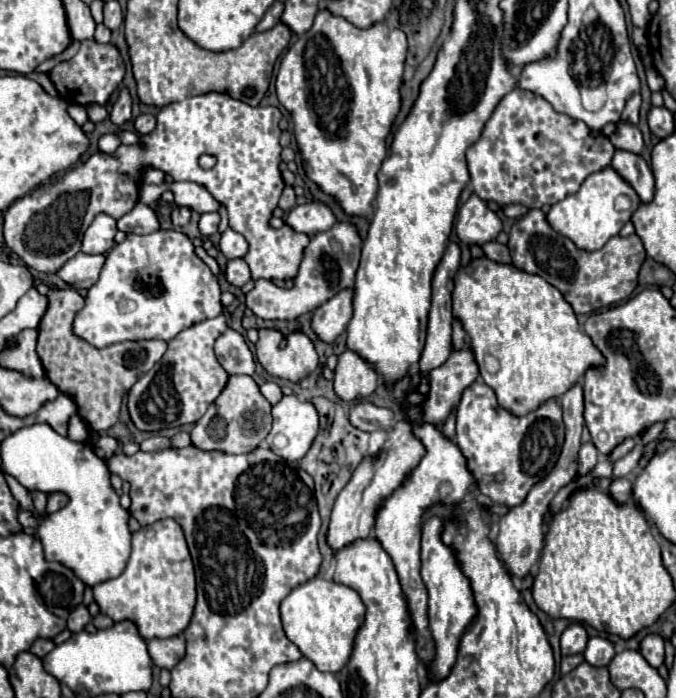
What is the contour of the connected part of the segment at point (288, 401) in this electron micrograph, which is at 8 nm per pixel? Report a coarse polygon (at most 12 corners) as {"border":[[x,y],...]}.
{"border":[[284,396],[272,406],[270,450],[300,460],[318,434],[312,402]]}

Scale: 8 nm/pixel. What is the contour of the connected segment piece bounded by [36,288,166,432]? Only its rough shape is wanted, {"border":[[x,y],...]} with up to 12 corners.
{"border":[[50,290],[38,326],[46,378],[90,430],[118,422],[122,396],[164,340],[102,350],[74,338],[82,296]]}

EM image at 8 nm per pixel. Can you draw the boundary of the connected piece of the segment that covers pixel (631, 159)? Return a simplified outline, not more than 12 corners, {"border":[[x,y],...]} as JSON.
{"border":[[616,150],[612,168],[642,204],[654,198],[654,176],[642,156]]}

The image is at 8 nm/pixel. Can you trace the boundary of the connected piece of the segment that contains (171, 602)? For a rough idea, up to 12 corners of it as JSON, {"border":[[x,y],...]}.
{"border":[[182,528],[134,532],[94,600],[144,640],[182,634],[196,602]]}

